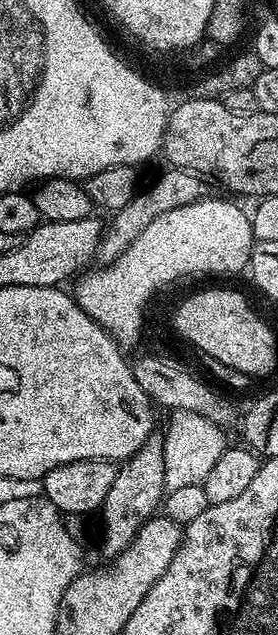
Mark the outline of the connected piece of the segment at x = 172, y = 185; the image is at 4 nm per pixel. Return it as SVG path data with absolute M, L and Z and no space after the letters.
M175 168L165 169L165 174L157 182L152 182L148 187L141 189L122 209L107 219L104 235L100 238L98 258L101 263L113 262L138 236L142 236L142 228L146 228L153 220L158 220L166 212L174 212L174 208L184 208L186 204L194 204L200 198L208 198L209 183L201 179L198 174L191 174L189 170L178 170Z

